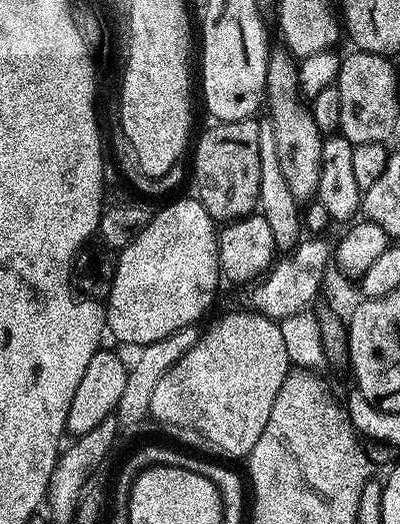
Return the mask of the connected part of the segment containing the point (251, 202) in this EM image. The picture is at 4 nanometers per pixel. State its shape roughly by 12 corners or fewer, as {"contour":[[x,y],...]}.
{"contour":[[225,120],[193,144],[197,198],[216,222],[261,194],[259,120]]}

